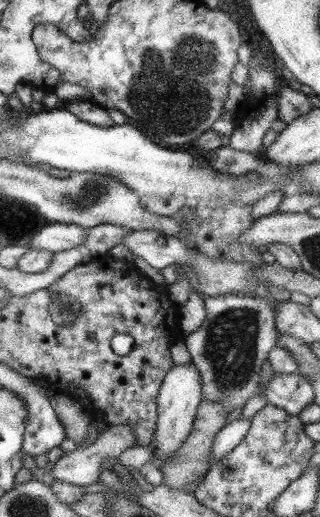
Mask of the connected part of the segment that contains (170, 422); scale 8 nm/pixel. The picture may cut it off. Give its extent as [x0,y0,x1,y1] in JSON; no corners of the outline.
[153,360,203,468]

